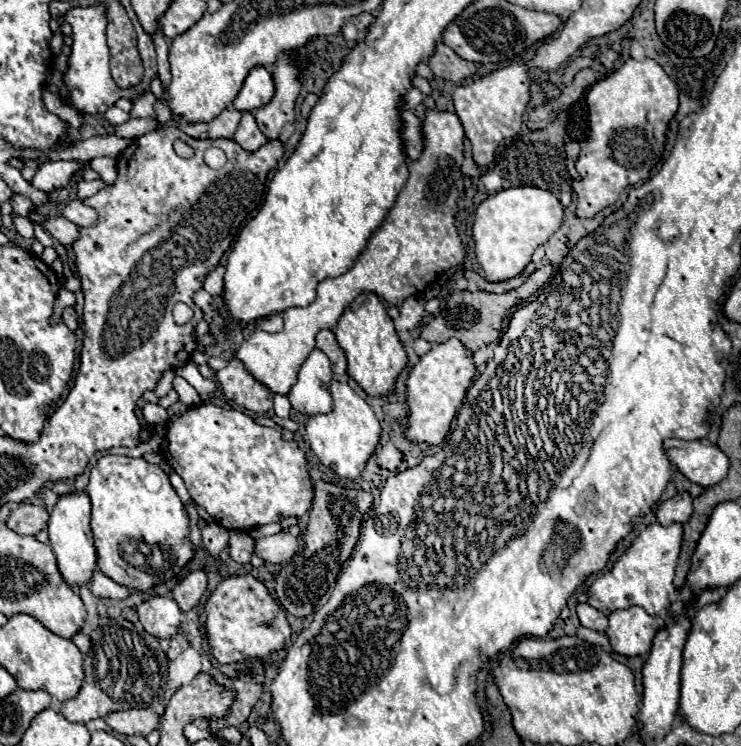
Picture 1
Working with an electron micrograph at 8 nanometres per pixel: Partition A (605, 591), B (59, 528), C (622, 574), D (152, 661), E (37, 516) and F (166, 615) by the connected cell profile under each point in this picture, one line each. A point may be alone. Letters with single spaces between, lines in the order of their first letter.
A C
B
D
E
F

